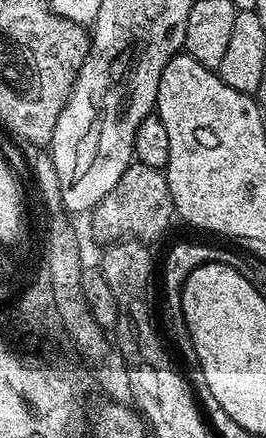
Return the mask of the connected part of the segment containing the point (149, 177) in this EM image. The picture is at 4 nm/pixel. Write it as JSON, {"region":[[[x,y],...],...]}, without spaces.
{"region":[[[136,162],[129,165],[119,182],[95,207],[93,213],[93,232],[101,240],[121,242],[132,237],[137,242],[157,240],[169,228],[169,219],[174,219],[173,199],[164,171]]]}

